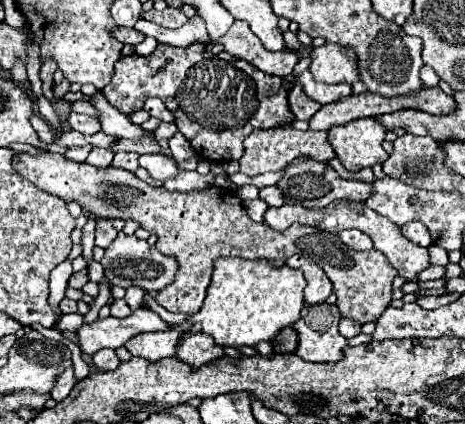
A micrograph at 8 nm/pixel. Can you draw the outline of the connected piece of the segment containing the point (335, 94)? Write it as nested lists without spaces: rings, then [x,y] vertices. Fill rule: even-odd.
[[[310,70],[302,72],[298,82],[302,84],[306,96],[316,100],[316,102],[336,102],[336,100],[342,100],[342,98],[352,94],[352,86],[350,84],[320,84],[320,82],[316,82],[312,78]]]

